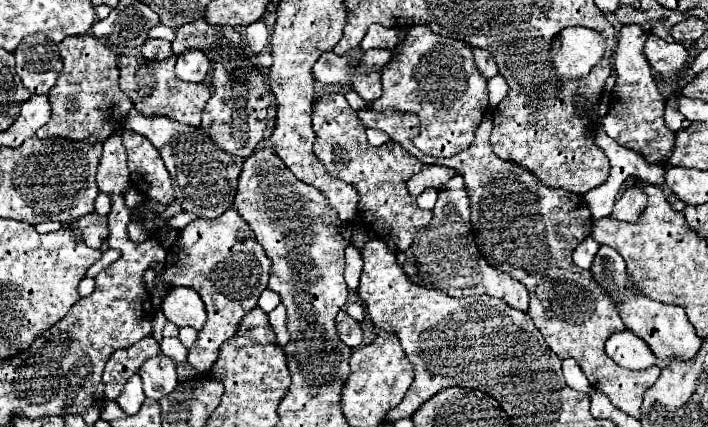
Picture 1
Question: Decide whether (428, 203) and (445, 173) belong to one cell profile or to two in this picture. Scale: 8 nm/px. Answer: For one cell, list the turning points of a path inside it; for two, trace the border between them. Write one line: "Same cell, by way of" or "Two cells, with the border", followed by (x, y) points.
Two cells, with the border (416, 197), (420, 196), (420, 193), (423, 193), (427, 188), (434, 188), (438, 190)

